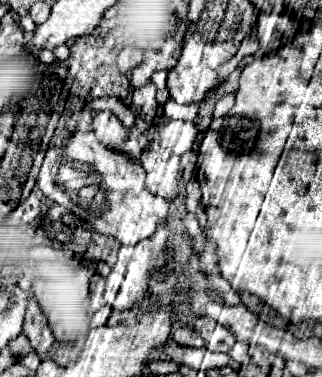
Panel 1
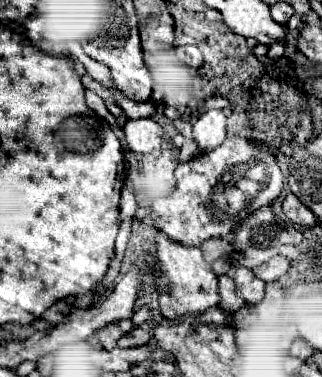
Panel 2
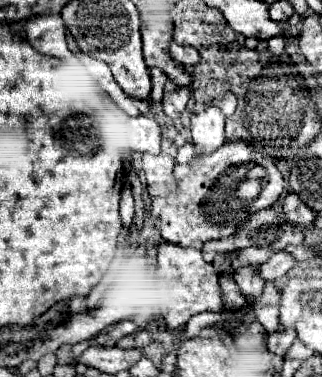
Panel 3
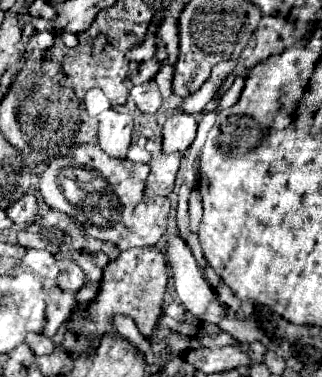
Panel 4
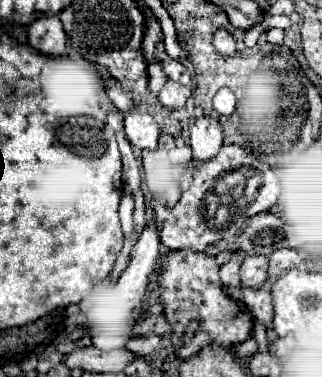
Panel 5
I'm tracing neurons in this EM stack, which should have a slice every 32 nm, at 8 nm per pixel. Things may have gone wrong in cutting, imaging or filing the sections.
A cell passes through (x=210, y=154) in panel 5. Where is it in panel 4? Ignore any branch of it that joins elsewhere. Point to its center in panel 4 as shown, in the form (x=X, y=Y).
(x=110, y=142)

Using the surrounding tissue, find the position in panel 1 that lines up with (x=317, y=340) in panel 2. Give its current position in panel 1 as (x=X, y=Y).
(x=4, y=340)

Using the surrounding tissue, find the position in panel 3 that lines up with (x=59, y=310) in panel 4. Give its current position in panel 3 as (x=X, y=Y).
(x=262, y=310)

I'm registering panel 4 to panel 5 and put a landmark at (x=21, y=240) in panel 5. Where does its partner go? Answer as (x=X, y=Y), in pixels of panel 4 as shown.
(x=300, y=240)

